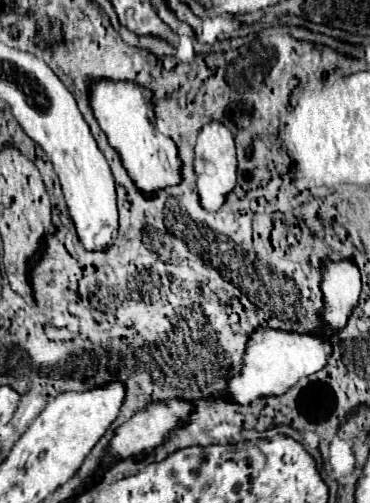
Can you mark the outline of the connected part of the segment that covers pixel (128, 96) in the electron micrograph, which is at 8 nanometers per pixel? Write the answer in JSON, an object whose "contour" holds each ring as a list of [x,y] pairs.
{"contour":[[[110,80],[94,82],[92,94],[90,94],[94,118],[98,120],[100,128],[106,132],[108,142],[118,150],[130,178],[146,194],[180,182],[180,158],[178,158],[176,144],[166,136],[158,136],[156,128],[146,118],[150,96],[152,94],[148,90],[136,84],[110,82]]]}

